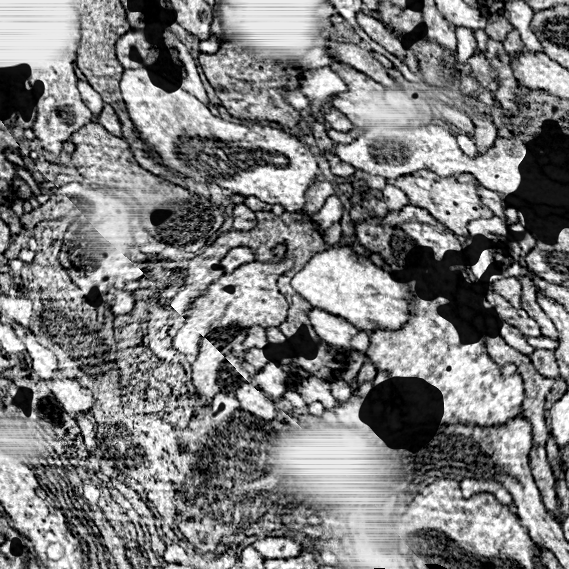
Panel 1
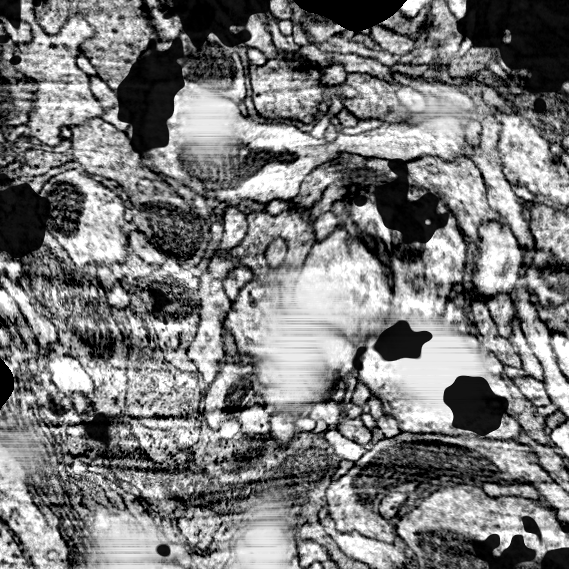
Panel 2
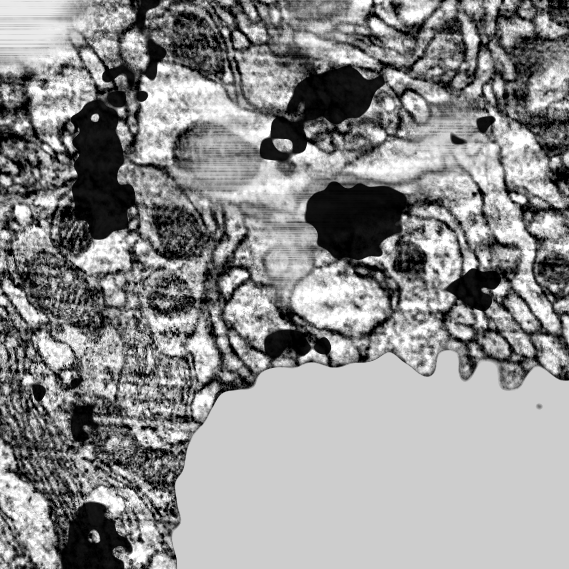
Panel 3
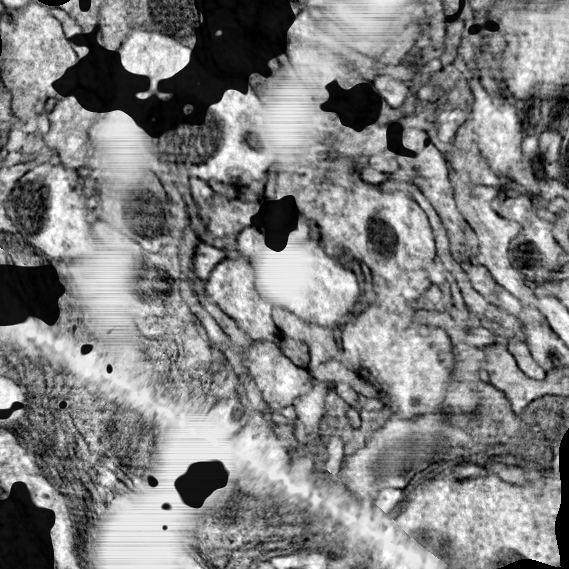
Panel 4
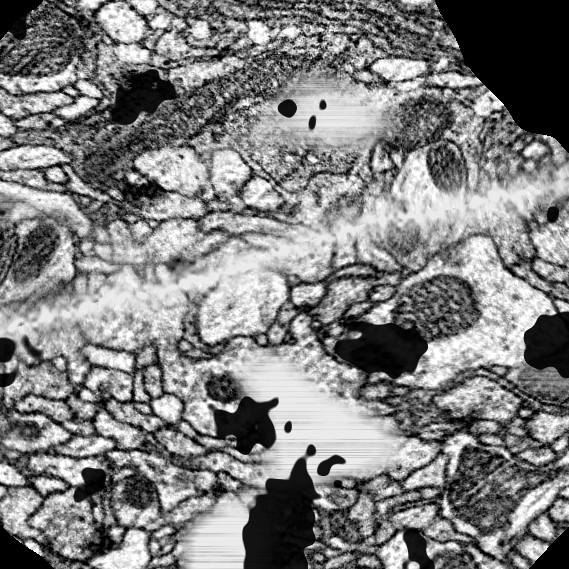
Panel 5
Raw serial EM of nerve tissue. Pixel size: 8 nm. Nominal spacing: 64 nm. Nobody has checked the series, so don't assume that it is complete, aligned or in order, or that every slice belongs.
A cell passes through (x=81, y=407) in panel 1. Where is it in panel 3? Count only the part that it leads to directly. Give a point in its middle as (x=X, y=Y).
(x=57, y=356)

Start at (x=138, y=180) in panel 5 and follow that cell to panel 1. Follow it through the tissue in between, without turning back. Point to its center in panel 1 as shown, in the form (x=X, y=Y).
(x=271, y=383)

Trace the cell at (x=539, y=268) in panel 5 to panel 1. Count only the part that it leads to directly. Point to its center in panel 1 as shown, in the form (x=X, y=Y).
(x=109, y=120)

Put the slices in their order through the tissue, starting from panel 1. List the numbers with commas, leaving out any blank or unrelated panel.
1, 2, 3, 4, 5

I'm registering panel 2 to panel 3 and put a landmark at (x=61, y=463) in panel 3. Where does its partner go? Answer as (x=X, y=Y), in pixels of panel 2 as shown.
(x=67, y=474)

